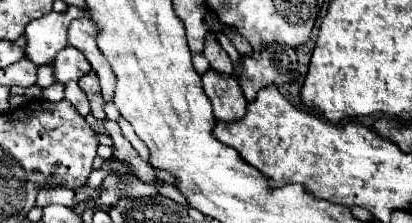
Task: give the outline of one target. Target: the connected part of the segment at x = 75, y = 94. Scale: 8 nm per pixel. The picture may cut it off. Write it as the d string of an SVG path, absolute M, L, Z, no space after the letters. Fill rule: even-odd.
M68 82L66 84L66 100L70 100L74 104L74 108L78 110L80 116L88 116L90 114L90 106L88 106L88 100L84 96L84 92L80 90L78 82Z

